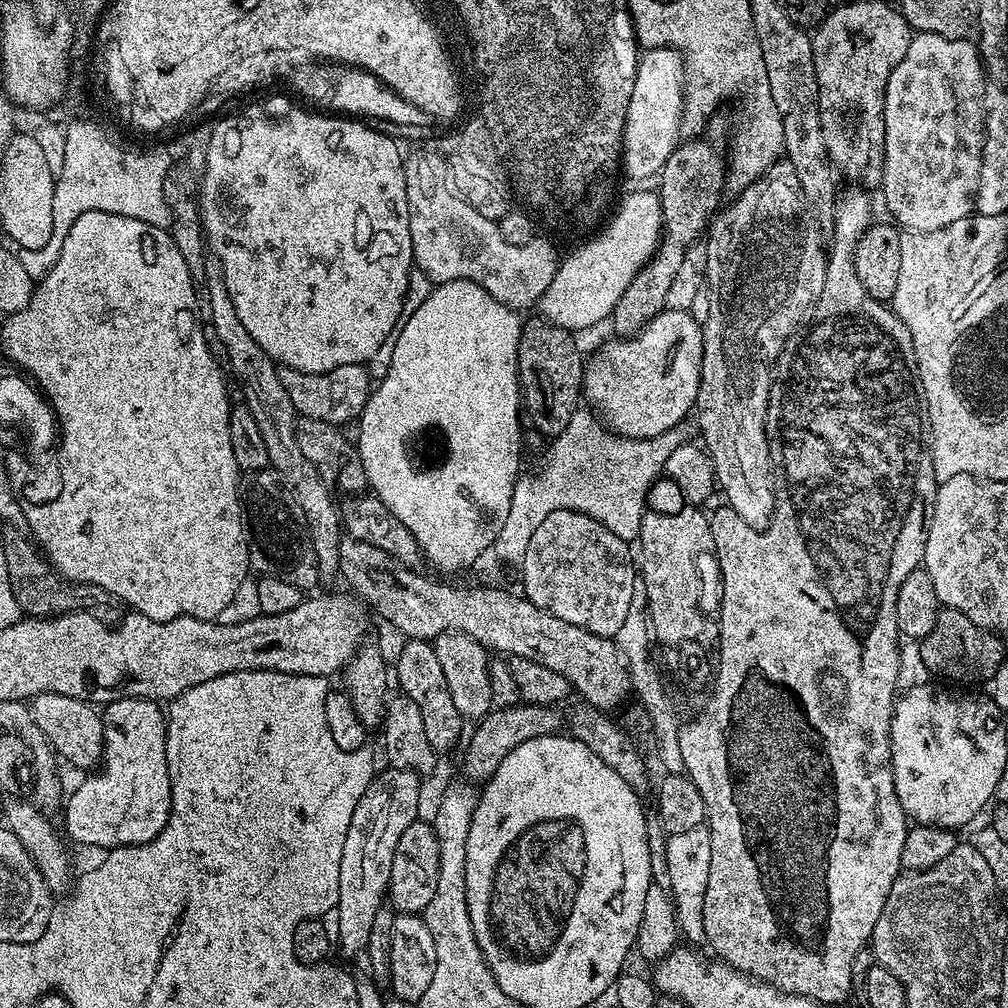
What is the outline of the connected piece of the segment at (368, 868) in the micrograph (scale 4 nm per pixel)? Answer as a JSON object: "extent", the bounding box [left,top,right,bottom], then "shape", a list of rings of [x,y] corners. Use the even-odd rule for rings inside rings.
{"extent":[334,766,421,956],"shape":[[[388,766],[385,769],[385,772],[383,769],[372,777],[366,794],[362,794],[358,806],[354,806],[354,818],[350,818],[350,830],[346,830],[346,842],[342,846],[342,862],[338,866],[338,902],[334,909],[337,920],[334,936],[338,941],[338,948],[348,956],[354,955],[355,952],[363,953],[367,949],[370,929],[374,927],[374,914],[378,914],[378,910],[386,904],[390,870],[394,862],[394,850],[398,850],[398,838],[402,838],[406,826],[413,824],[421,815],[421,777],[409,768]]]}

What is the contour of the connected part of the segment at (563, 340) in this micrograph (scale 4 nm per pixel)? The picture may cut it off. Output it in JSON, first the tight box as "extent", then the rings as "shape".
{"extent":[516,318,585,438],"shape":[[[536,318],[533,324],[525,323],[520,334],[520,345],[518,346],[518,358],[516,367],[520,377],[520,395],[523,407],[526,409],[526,420],[533,424],[542,435],[553,438],[562,433],[562,430],[569,425],[576,408],[582,404],[582,387],[584,384],[585,357],[580,357],[576,349],[573,333],[567,332],[553,324]]]}

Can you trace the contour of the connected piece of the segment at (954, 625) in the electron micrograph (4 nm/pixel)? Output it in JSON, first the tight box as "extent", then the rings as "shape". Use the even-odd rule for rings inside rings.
{"extent":[919,607,1006,684],"shape":[[[941,607],[934,630],[919,641],[925,673],[941,676],[944,680],[957,680],[960,684],[976,684],[979,680],[991,681],[1006,658],[1005,641],[997,633],[980,628],[966,614],[953,608]]]}

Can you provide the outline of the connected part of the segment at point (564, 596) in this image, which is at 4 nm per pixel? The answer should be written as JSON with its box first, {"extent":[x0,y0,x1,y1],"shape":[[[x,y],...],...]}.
{"extent":[522,510,638,638],"shape":[[[555,510],[539,523],[538,530],[531,535],[522,563],[523,595],[534,602],[534,606],[554,614],[554,618],[560,618],[570,626],[580,626],[582,630],[590,630],[590,634],[614,638],[626,622],[626,614],[630,611],[634,595],[634,584],[638,579],[638,568],[628,548],[626,541],[612,534],[602,522],[584,513]]]}

